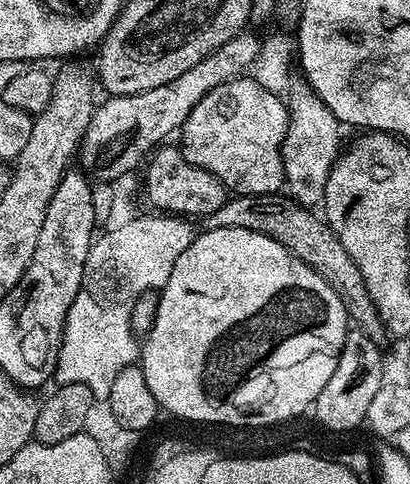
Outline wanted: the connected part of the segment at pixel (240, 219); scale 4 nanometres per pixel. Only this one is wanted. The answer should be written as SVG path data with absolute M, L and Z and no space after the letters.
M234 194L227 197L224 204L216 212L204 218L205 229L216 228L248 228L248 232L260 232L288 248L308 268L312 268L340 296L346 309L347 319L357 329L362 330L376 343L387 337L380 316L376 312L376 304L372 304L372 296L368 296L368 288L364 288L364 276L356 264L352 264L352 256L344 252L344 244L332 232L330 225L321 217L314 215L313 209L299 206L293 198L276 194Z

